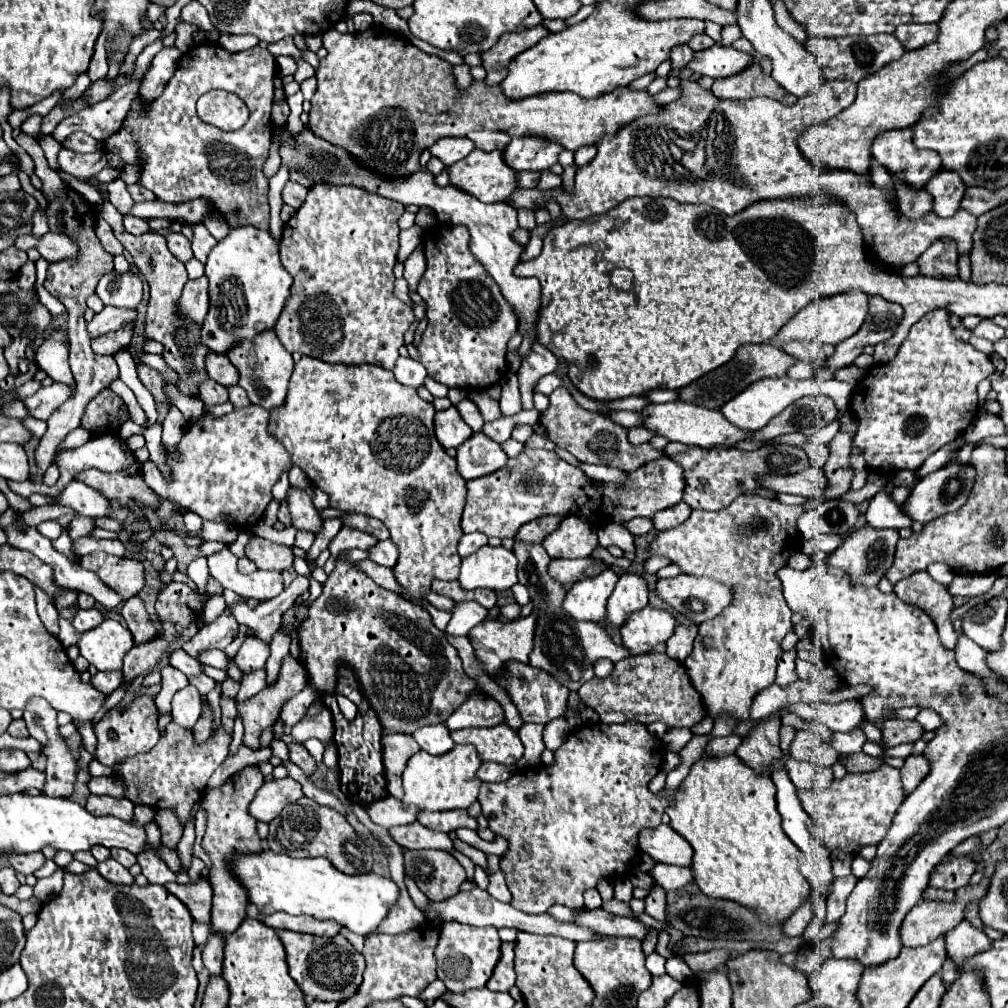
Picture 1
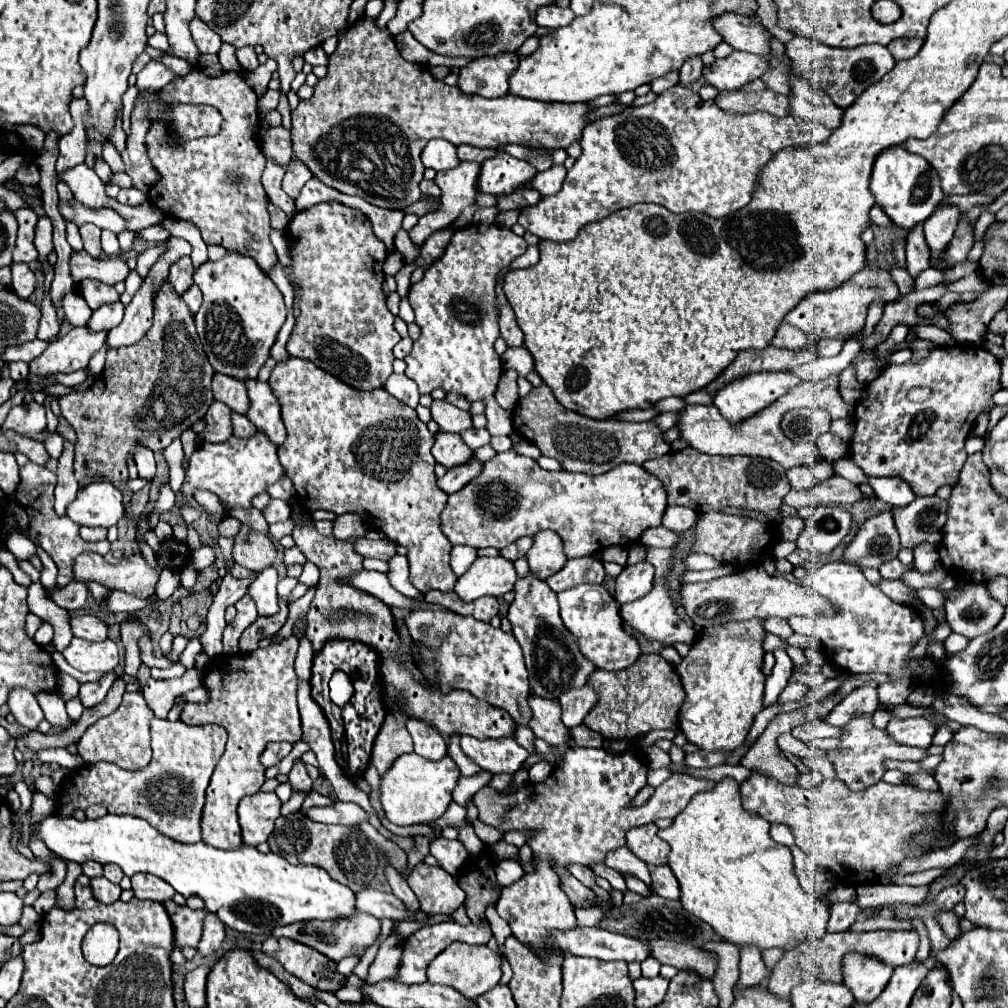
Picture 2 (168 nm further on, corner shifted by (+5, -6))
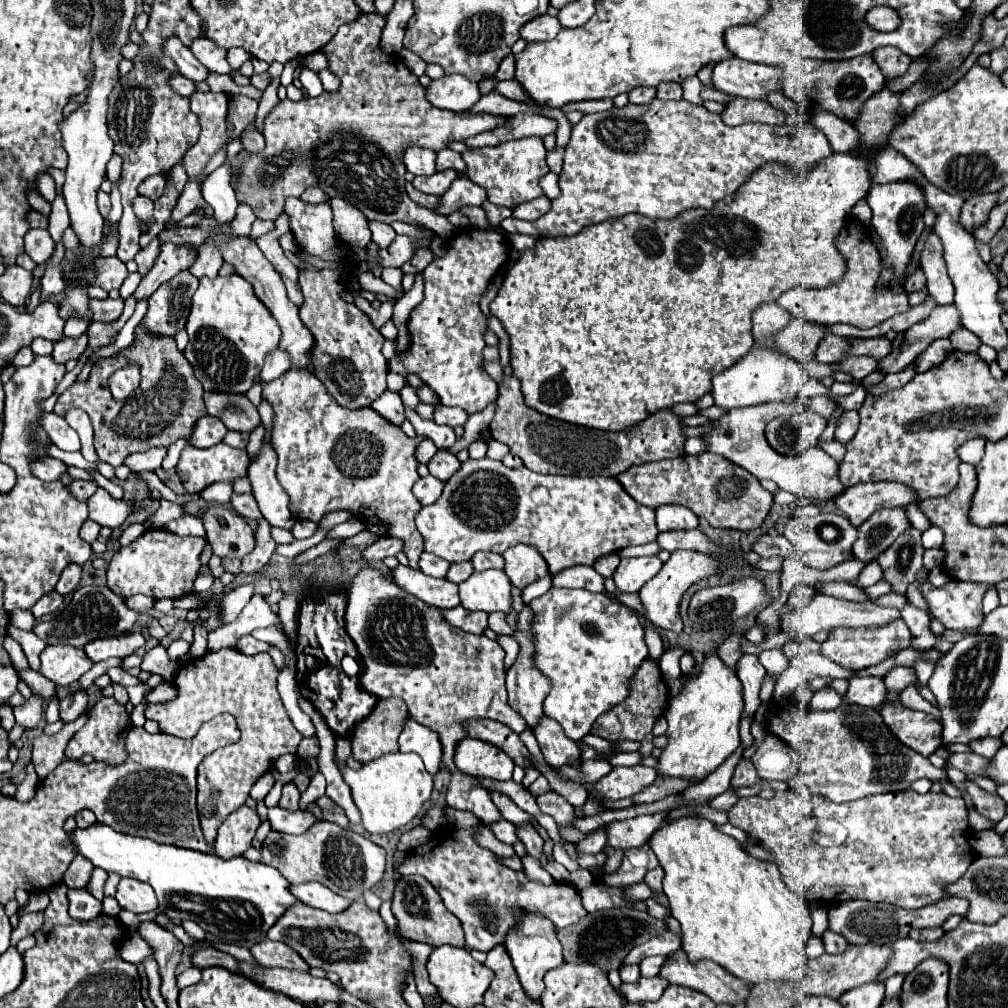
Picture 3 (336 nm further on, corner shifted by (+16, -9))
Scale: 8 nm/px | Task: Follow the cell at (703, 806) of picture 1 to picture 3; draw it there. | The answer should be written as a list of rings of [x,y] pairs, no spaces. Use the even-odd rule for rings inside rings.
[[[678,817],[660,827],[648,841],[664,869],[664,893],[668,895],[672,915],[682,925],[682,949],[692,963],[712,959],[726,971],[746,983],[768,979],[802,981],[806,969],[806,941],[812,929],[812,917],[802,895],[792,893],[772,861],[752,857],[734,837],[718,831],[716,823],[704,817]]]

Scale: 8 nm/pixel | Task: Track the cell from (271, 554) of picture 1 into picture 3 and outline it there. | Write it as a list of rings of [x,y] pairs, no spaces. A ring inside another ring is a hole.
[[[210,505],[202,513],[208,541],[214,555],[244,559],[256,545],[248,523],[226,505]]]

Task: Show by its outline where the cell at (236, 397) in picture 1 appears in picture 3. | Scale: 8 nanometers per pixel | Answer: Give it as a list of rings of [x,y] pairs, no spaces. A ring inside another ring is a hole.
[[[228,431],[224,437],[224,443],[230,447],[238,447],[238,449],[246,449],[248,445],[248,433],[236,433],[236,431]]]

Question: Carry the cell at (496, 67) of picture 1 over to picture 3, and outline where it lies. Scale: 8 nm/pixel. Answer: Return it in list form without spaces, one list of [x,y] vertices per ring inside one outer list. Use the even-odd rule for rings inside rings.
[[[446,75],[436,79],[428,87],[428,101],[436,103],[438,109],[450,109],[456,113],[468,111],[482,97],[476,81],[464,75]]]

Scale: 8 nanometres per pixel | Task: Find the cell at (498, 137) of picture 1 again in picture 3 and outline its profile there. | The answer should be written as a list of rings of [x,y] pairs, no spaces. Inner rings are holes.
[[[442,149],[438,151],[438,159],[436,159],[436,169],[438,171],[444,171],[444,169],[454,169],[458,173],[464,173],[466,171],[466,163],[462,159],[460,153],[452,151],[452,149]]]

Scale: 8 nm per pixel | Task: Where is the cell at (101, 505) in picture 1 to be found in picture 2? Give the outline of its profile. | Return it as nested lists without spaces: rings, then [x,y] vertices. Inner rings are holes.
[[[97,482],[79,490],[67,516],[81,526],[115,526],[123,518],[123,494],[107,482]]]

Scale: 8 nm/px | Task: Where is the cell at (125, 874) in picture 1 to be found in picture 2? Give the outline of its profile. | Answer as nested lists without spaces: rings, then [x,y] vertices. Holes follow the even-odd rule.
[[[99,876],[99,878],[93,878],[91,880],[91,892],[95,896],[97,902],[101,904],[113,904],[115,900],[119,900],[119,894],[121,894],[121,888],[117,884],[111,884],[107,878]]]

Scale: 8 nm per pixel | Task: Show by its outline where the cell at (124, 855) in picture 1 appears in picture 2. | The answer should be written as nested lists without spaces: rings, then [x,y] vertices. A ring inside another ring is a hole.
[[[105,864],[105,866],[103,866],[103,876],[105,876],[107,880],[111,880],[113,884],[119,884],[121,878],[123,878],[123,872],[121,872],[121,868],[115,866],[115,864]]]

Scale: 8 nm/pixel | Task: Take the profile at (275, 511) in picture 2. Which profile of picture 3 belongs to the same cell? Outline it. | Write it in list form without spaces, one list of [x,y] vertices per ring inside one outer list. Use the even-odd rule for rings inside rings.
[[[232,495],[232,507],[238,515],[246,517],[246,519],[252,519],[252,521],[260,521],[264,519],[264,515],[260,515],[258,507],[256,507],[256,499],[252,495]]]

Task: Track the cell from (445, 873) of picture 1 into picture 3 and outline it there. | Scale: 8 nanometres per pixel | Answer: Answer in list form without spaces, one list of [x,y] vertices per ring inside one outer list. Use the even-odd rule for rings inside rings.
[[[406,875],[396,883],[394,899],[392,899],[392,913],[398,919],[398,929],[400,935],[414,939],[414,941],[424,941],[432,947],[440,945],[454,945],[454,947],[464,947],[464,933],[460,921],[444,907],[438,891],[420,875]]]

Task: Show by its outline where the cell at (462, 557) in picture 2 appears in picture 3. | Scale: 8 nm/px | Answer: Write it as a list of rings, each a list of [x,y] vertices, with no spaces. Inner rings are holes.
[[[422,553],[420,555],[420,571],[430,575],[430,577],[446,577],[450,569],[450,563],[446,559],[440,559],[438,555],[432,555],[432,553]]]

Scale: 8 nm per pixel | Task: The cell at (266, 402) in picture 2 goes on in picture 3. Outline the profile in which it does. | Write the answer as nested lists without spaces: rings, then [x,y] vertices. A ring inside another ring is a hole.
[[[264,441],[256,459],[248,467],[248,479],[252,483],[252,495],[258,501],[258,507],[264,519],[274,527],[292,529],[296,519],[288,509],[288,495],[276,479],[276,451],[270,441]]]

